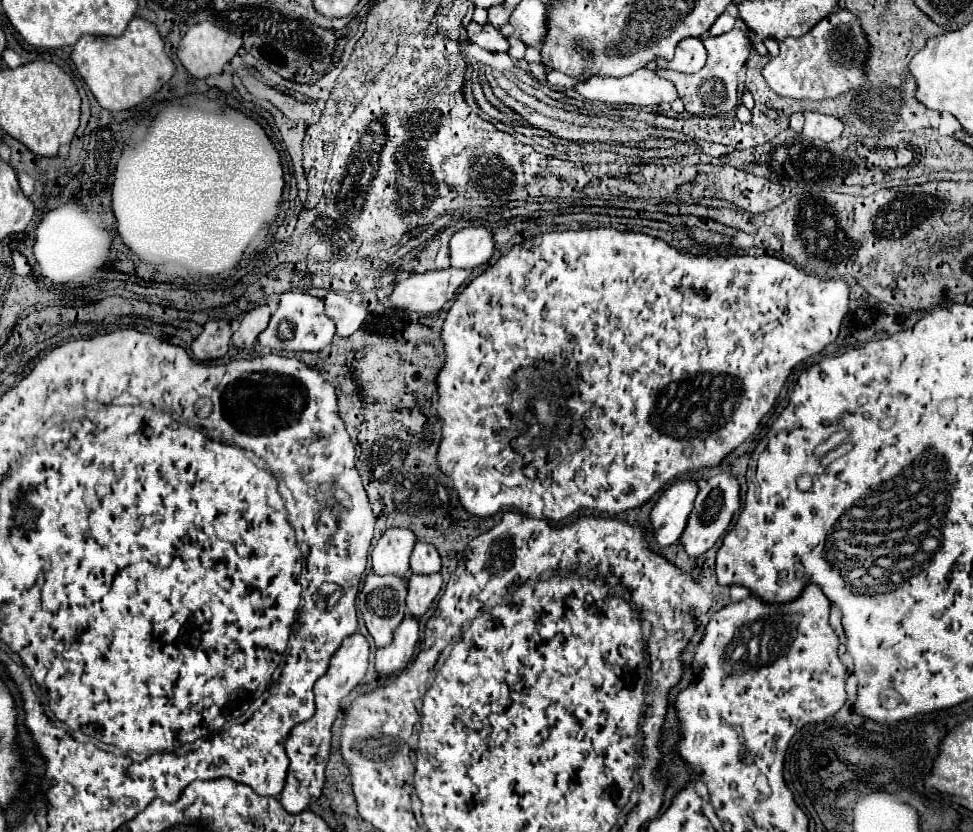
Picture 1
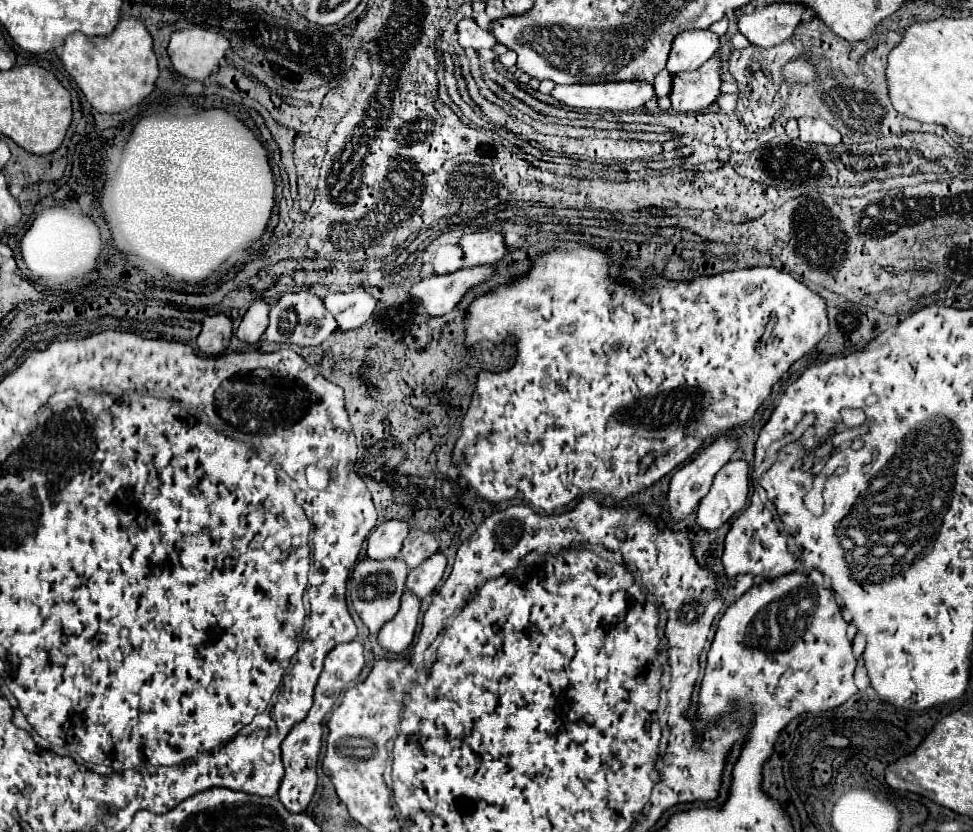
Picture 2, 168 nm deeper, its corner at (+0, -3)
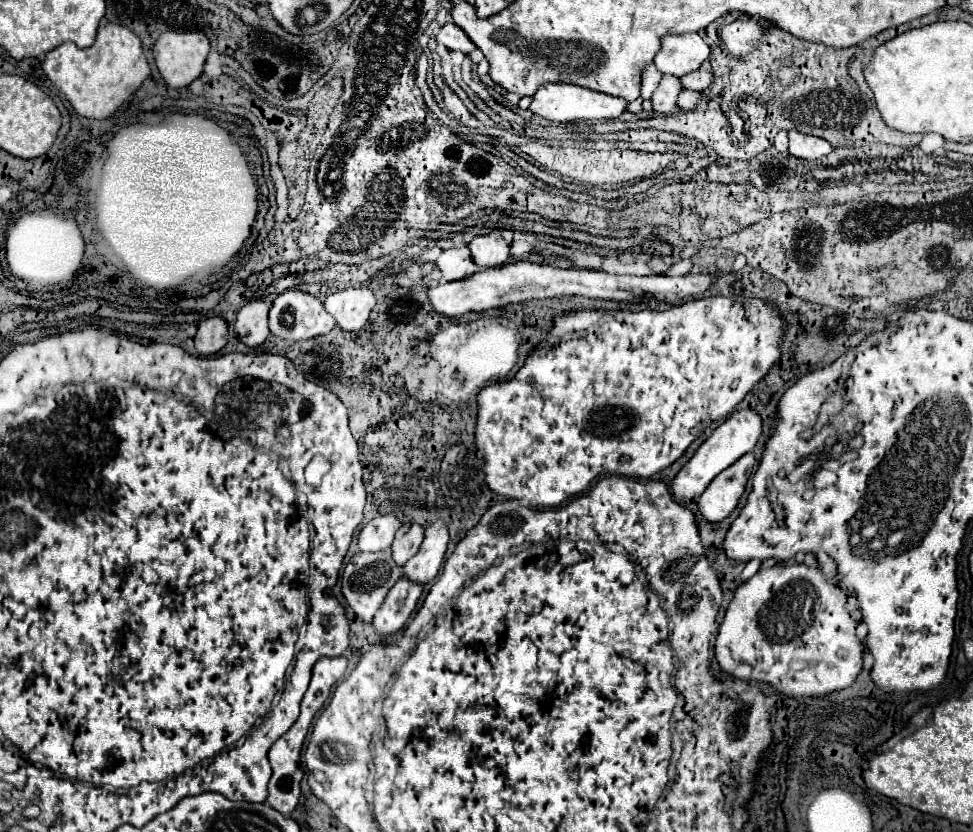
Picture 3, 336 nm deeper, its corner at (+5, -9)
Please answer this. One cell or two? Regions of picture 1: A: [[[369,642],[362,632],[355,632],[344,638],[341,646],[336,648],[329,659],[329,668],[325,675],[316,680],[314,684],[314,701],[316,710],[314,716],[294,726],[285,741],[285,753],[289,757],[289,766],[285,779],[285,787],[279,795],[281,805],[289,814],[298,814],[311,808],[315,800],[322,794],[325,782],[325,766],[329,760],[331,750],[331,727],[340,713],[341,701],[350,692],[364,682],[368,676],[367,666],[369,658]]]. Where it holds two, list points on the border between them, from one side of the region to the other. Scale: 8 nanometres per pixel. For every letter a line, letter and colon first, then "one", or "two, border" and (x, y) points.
A: one

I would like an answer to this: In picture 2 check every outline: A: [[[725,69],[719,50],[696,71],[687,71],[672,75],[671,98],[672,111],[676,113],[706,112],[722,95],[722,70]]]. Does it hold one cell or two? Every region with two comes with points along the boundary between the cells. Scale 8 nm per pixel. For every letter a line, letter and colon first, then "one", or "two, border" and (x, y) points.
A: one

